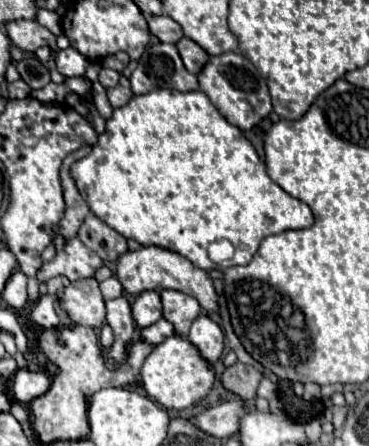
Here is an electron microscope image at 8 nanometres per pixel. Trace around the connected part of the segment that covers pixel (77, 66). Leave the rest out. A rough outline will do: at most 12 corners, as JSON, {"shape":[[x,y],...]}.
{"shape":[[75,48],[59,50],[55,64],[63,76],[85,76],[89,62]]}

